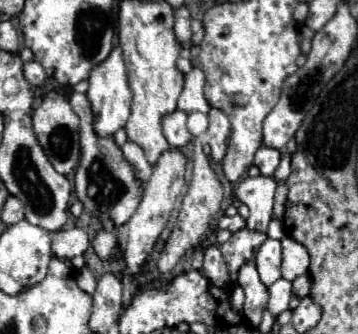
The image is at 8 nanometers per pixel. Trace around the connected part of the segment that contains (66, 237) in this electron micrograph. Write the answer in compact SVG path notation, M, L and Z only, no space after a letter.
M73 226L73 228L65 228L59 232L53 232L53 254L57 258L65 258L71 260L73 256L83 254L89 248L89 236L83 228Z

